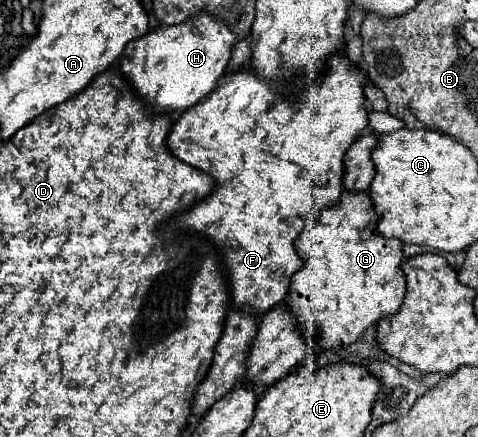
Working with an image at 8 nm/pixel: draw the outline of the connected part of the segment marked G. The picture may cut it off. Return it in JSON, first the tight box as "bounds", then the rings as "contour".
{"bounds":[288,191,406,353],"contour":[[[342,191],[342,197],[336,203],[332,203],[332,205],[328,205],[328,207],[324,207],[320,211],[320,219],[318,219],[316,227],[312,231],[307,228],[302,231],[295,241],[295,248],[302,255],[302,259],[304,259],[304,267],[302,267],[300,273],[296,273],[292,277],[292,285],[290,285],[290,293],[288,293],[288,297],[290,297],[288,305],[306,323],[306,335],[308,337],[312,335],[312,339],[318,341],[316,347],[312,349],[314,353],[320,353],[322,349],[338,349],[338,347],[344,347],[344,345],[356,341],[370,325],[378,323],[378,319],[382,315],[390,315],[390,313],[396,313],[400,309],[404,293],[406,293],[406,275],[402,273],[402,263],[406,261],[406,257],[404,257],[404,251],[402,251],[402,243],[398,239],[384,239],[376,231],[376,211],[374,211],[374,203],[370,201],[368,193],[362,193],[362,191]]]}

